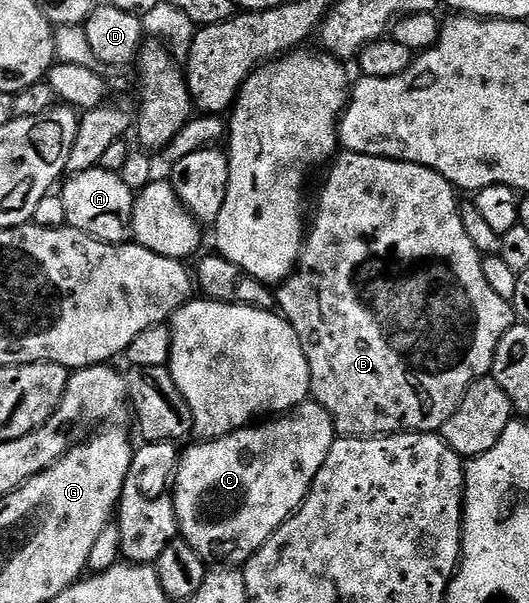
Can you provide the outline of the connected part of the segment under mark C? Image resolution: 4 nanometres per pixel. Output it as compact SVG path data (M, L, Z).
M305 401L292 408L291 411L281 414L279 417L269 418L267 421L257 422L255 425L249 425L241 431L231 431L226 437L221 439L210 439L207 441L193 442L193 447L183 448L180 457L180 466L176 468L174 482L172 485L172 500L176 510L176 526L178 528L179 538L194 549L208 565L243 565L252 558L252 555L273 533L284 524L291 515L296 514L296 510L302 506L304 499L308 496L308 490L312 488L312 483L318 477L330 449L336 444L338 432L330 413L322 409L322 405L315 401Z

